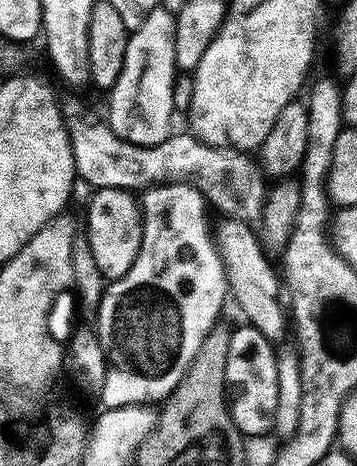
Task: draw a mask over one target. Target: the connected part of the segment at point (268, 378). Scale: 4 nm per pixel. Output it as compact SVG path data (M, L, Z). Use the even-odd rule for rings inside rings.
M242 324L232 331L232 340L228 340L228 368L226 369L226 385L228 387L228 405L232 420L243 435L267 434L274 428L274 413L280 387L277 384L278 354L275 343L266 339L254 326Z

